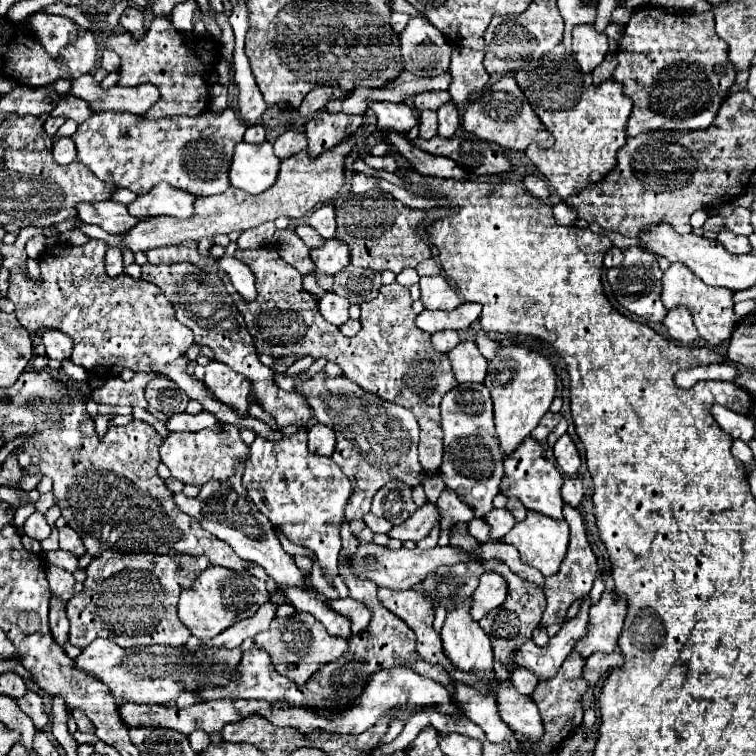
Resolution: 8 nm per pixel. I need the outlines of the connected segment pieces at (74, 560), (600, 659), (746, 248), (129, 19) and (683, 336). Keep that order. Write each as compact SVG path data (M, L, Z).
M62 549L48 551L46 553L46 559L50 559L50 565L62 567L62 569L66 569L70 573L78 569L78 557L74 553L70 553L70 551L62 551Z
M618 651L614 653L594 653L586 659L586 665L582 669L582 675L584 679L588 681L590 687L594 687L598 683L598 679L608 673L608 667L614 669L614 667L620 667L622 665L622 655Z
M722 227L722 229L718 231L716 241L718 241L728 253L750 253L750 251L752 251L752 249L750 249L750 243L748 243L748 237L736 235L736 233L732 233L732 231L726 229L726 227Z
M128 7L122 17L120 17L120 25L130 31L130 33L138 33L142 35L144 33L144 17L142 17L142 11L136 9L136 7Z
M676 307L676 309L670 309L668 315L664 317L662 321L670 333L672 339L680 341L680 343L690 343L698 337L698 331L690 319L690 313L682 307Z

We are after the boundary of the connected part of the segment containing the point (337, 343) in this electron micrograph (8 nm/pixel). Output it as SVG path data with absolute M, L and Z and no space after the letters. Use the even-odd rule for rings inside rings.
M185 241L182 245L162 247L148 251L146 257L154 265L170 265L170 263L194 263L206 273L218 273L224 279L228 293L232 295L238 311L244 315L246 327L254 339L254 345L260 353L268 353L274 357L324 357L326 361L334 361L342 367L344 377L358 383L364 391L370 391L386 401L394 401L414 413L420 425L420 463L424 471L438 471L442 463L442 429L440 429L440 409L438 403L450 387L456 387L454 373L450 371L450 361L442 353L436 353L430 347L430 335L420 331L414 325L416 313L412 311L412 297L406 287L396 281L390 285L382 285L378 297L360 305L362 329L356 337L342 337L342 333L326 323L318 313L318 303L312 293L302 287L302 275L278 255L274 247L260 247L248 251L236 251L236 259L246 263L256 275L258 297L252 303L246 303L236 289L232 287L228 275L218 271L202 259L196 251L198 241Z

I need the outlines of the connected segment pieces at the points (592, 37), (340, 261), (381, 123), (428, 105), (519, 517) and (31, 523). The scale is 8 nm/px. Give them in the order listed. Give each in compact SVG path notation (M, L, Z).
M578 25L572 31L572 51L574 59L584 73L592 73L608 51L608 41L604 33L598 33L594 25Z
M330 239L326 241L324 247L310 251L310 257L318 273L336 275L350 263L350 249L346 243L340 243L338 239Z
M370 101L368 107L376 115L378 129L392 129L398 133L408 133L416 125L416 115L404 103L388 103L388 101Z
M426 91L426 93L418 93L414 97L414 103L416 103L418 111L424 111L424 109L436 111L440 105L444 105L448 101L450 101L448 91Z
M510 497L508 499L508 503L506 503L506 509L510 509L512 513L514 513L514 517L516 517L516 521L524 521L526 519L526 507L518 501L518 499L514 499L514 497Z
M32 513L24 523L24 533L38 541L46 539L50 535L50 531L52 531L52 527L46 523L46 517L42 513Z

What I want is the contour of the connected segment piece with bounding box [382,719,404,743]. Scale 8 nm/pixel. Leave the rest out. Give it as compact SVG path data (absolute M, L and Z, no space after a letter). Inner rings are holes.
M394 719L394 721L390 723L390 727L388 727L386 735L382 737L382 741L384 741L384 743L390 743L390 741L394 741L394 739L400 735L402 727L404 727L404 721L402 721L402 719Z

